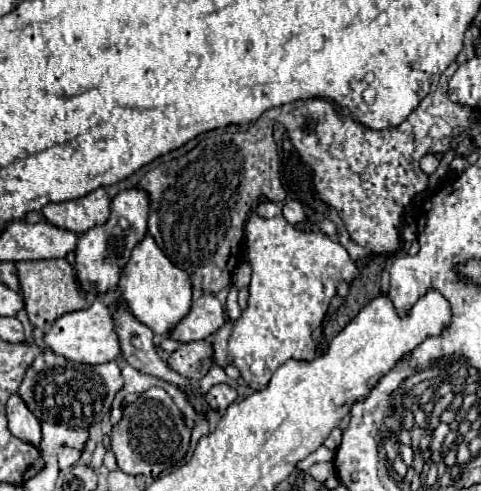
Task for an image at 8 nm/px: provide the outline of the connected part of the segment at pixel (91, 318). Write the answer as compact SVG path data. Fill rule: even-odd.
M93 301L87 309L81 309L81 311L71 311L71 313L65 313L61 317L57 317L47 333L43 335L43 341L45 345L57 353L57 355L63 355L65 359L69 361L77 361L77 363L91 363L91 365L97 365L97 363L107 363L111 359L117 359L121 355L121 349L119 349L119 339L115 335L115 325L113 325L113 315L109 311L107 305L103 305L101 301Z

